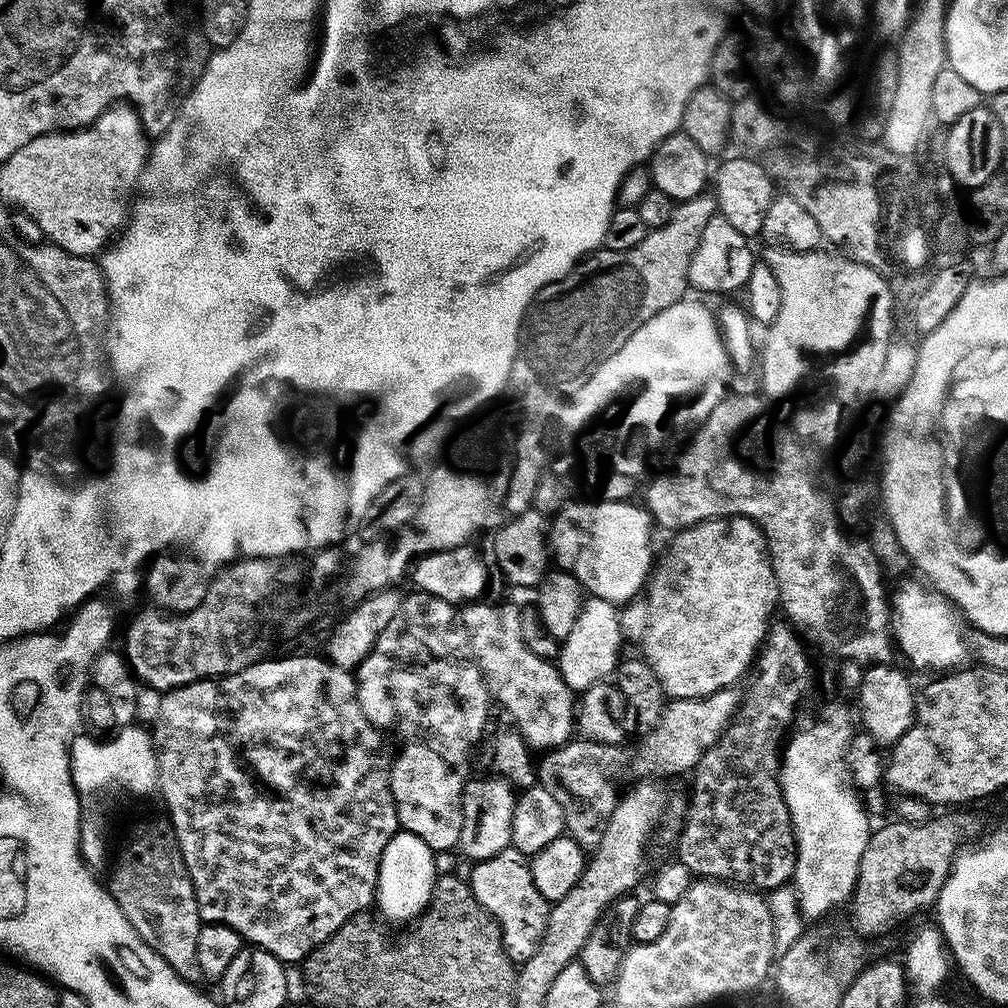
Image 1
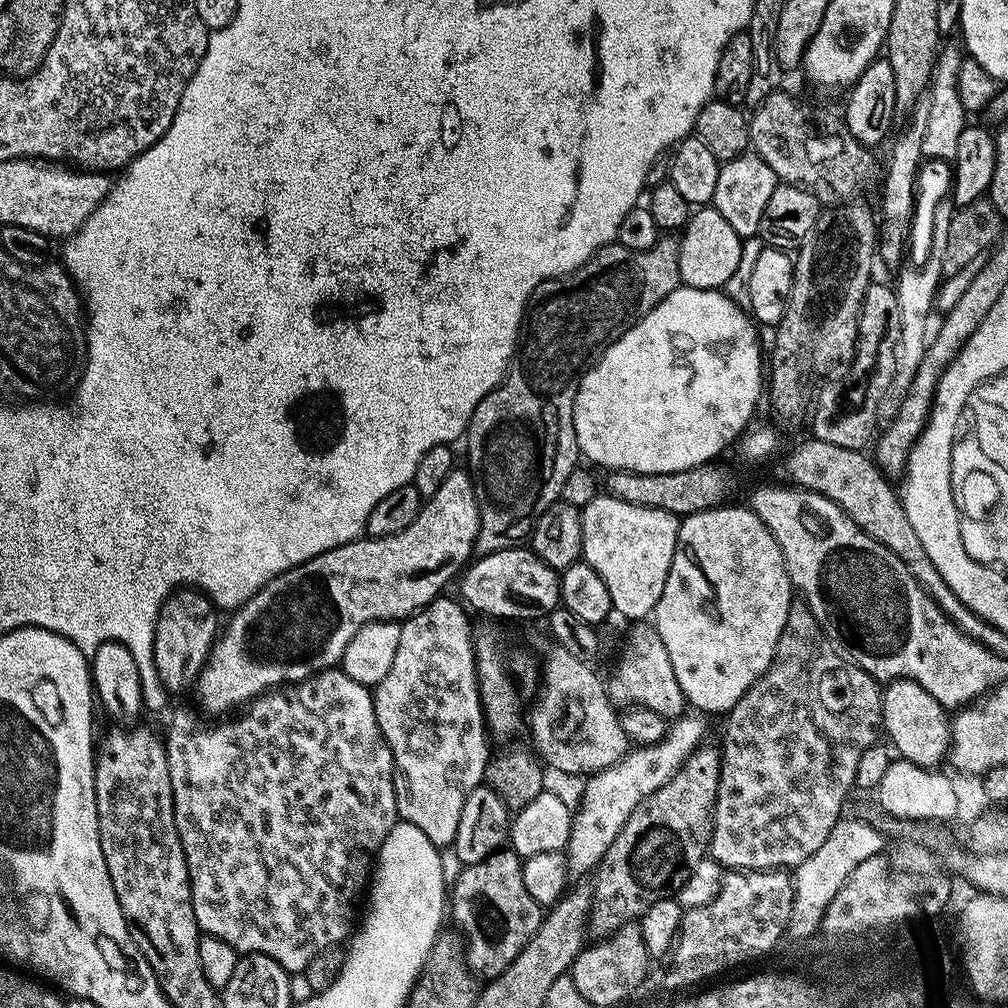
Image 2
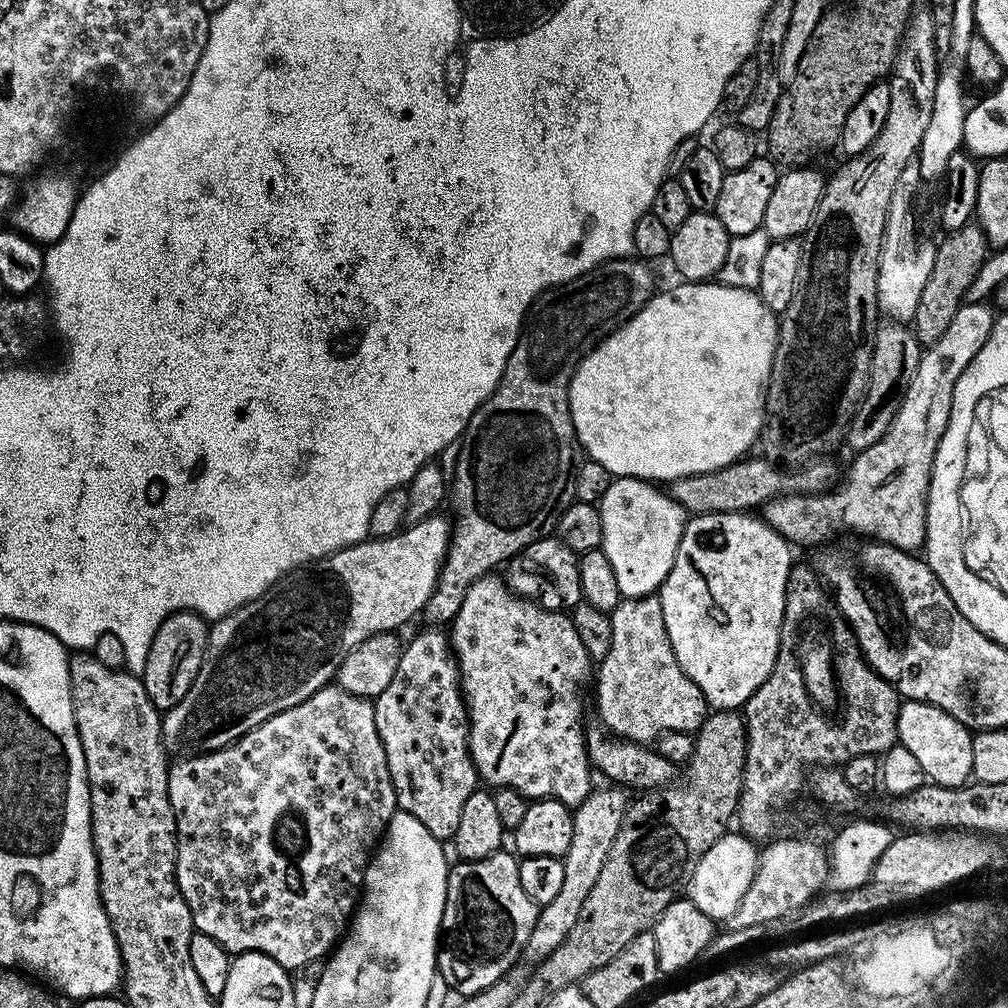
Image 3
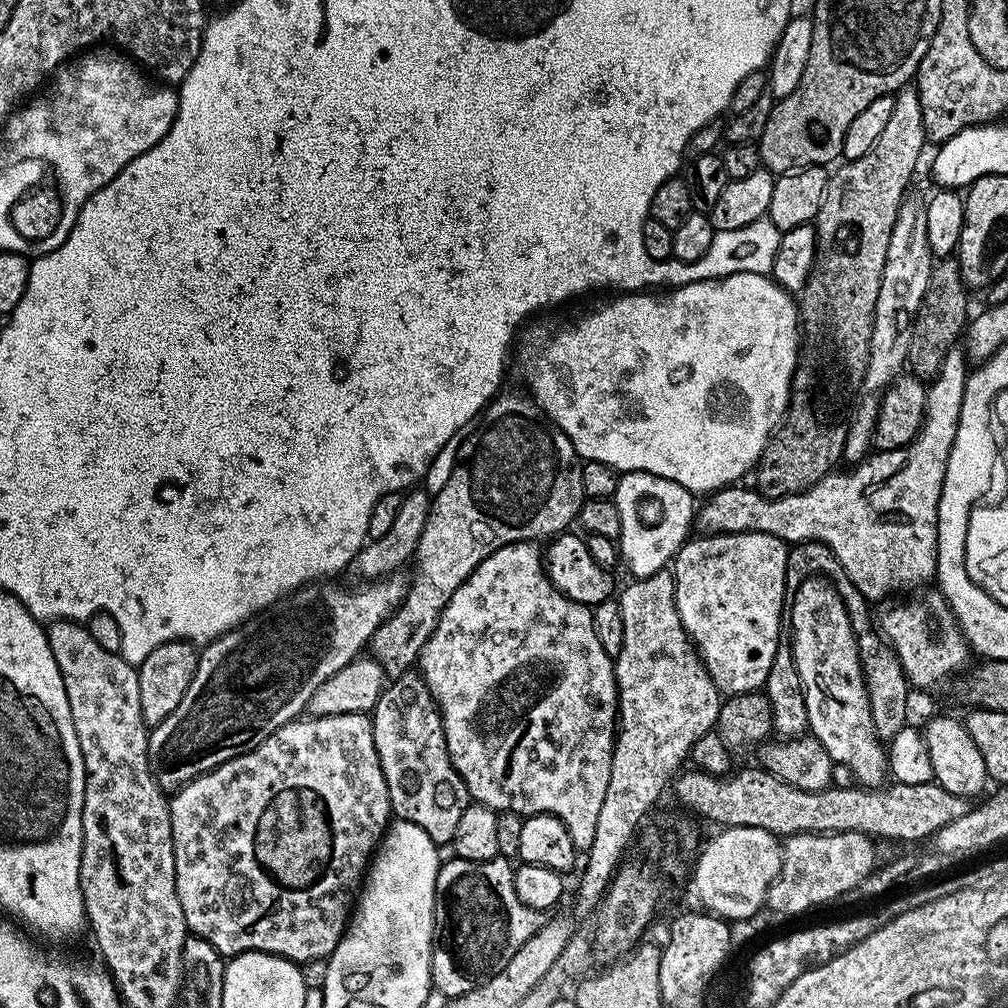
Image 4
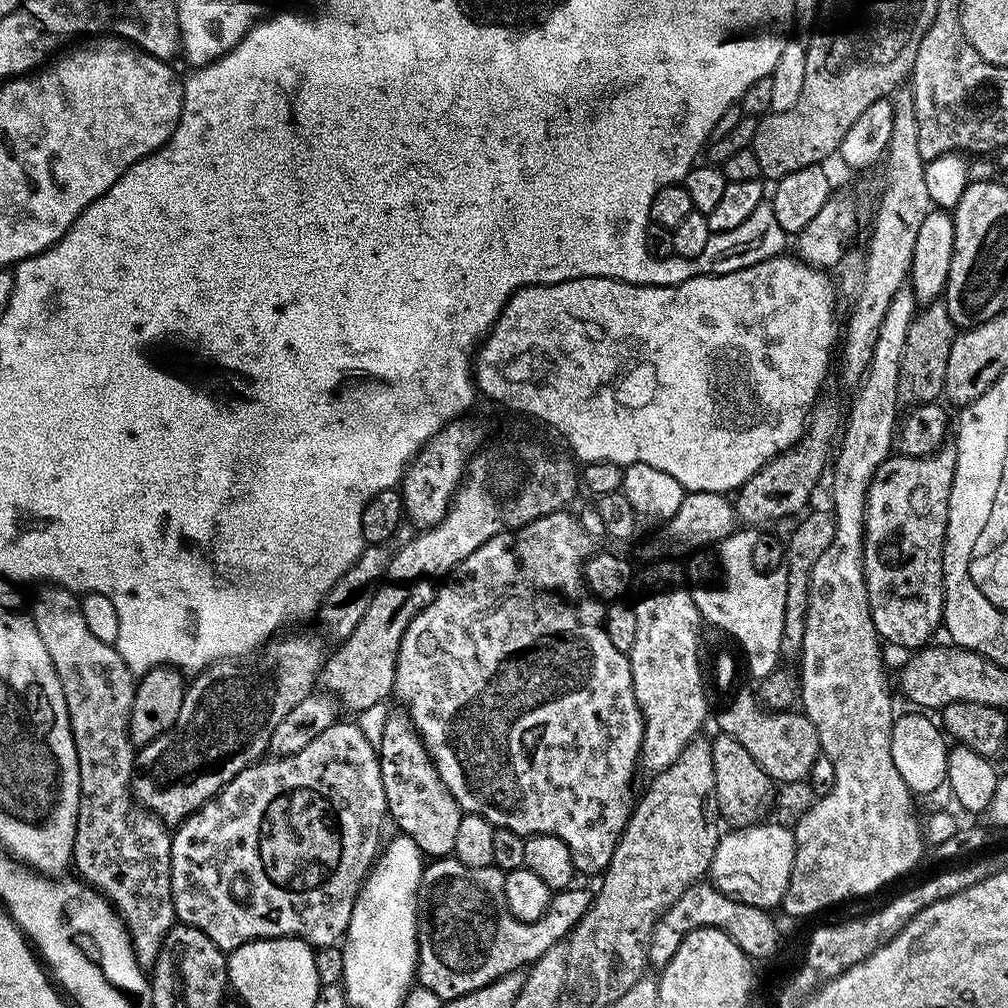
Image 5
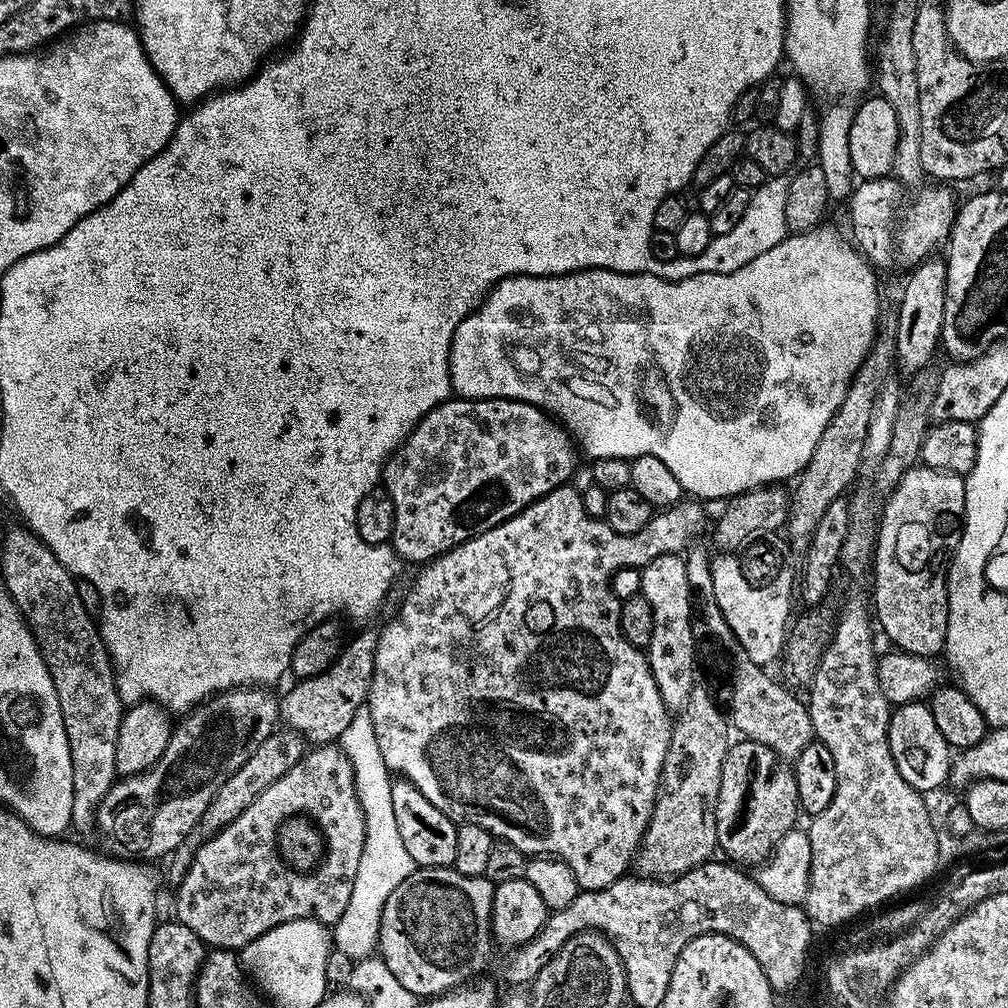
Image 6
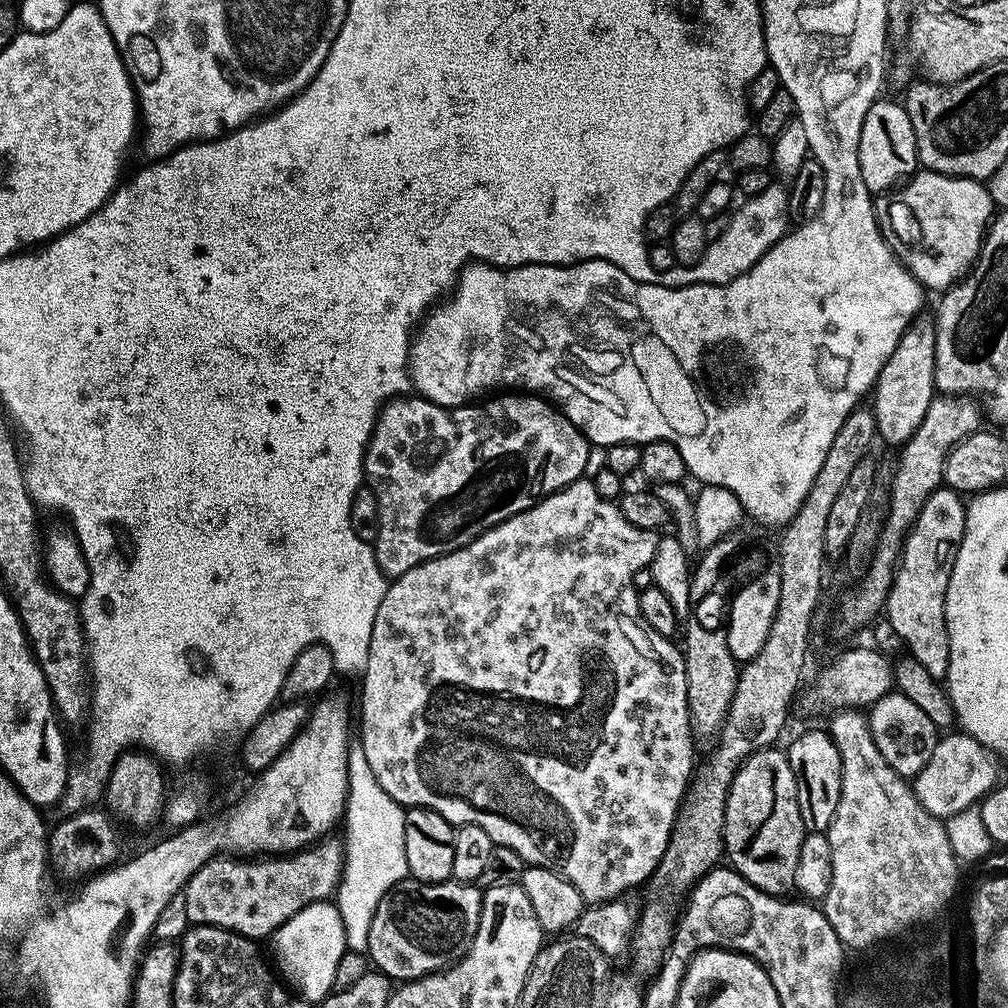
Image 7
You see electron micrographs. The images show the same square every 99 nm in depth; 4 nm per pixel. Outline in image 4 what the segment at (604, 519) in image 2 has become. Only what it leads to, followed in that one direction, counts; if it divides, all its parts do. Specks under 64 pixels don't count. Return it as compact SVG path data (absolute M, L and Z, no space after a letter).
M625 472L620 476L614 499L618 518L622 518L618 541L619 559L628 563L629 570L633 572L632 576L636 578L650 576L663 569L680 551L685 540L689 539L688 527L691 529L694 524L693 493L670 478L662 478L649 472Z

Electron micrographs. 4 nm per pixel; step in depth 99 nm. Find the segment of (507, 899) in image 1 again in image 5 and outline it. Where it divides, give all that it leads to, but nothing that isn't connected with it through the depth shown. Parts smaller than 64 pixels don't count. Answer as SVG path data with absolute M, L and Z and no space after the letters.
M455 858L433 859L431 863L425 867L422 888L426 893L426 896L428 892L429 898L432 899L432 904L426 905L425 908L423 905L422 912L423 915L425 912L426 915L432 916L432 921L430 921L429 924L421 923L418 928L420 956L416 960L416 975L418 977L419 987L432 991L442 1002L445 1000L453 1000L462 994L470 994L474 990L478 990L482 986L486 986L490 982L494 982L506 974L519 972L525 966L531 966L535 960L542 958L542 954L546 954L546 950L550 950L550 946L567 941L570 933L576 929L576 923L578 923L579 920L586 915L586 913L588 913L588 909L591 908L594 899L591 891L588 893L586 889L579 888L579 886L565 888L557 891L555 895L553 895L550 906L546 910L546 914L542 914L542 918L538 918L534 922L526 922L525 920L520 920L511 912L511 910L509 910L508 903L506 902L506 882L504 881L504 873L501 872L499 868L495 866L490 868L471 868Z

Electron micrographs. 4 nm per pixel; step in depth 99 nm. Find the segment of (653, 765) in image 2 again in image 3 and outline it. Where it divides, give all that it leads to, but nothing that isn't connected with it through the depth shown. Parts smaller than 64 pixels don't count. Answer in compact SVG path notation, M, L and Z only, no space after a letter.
M597 787L588 793L582 803L575 805L572 821L574 822L574 838L570 838L570 850L562 857L564 876L558 895L536 913L534 930L526 942L523 955L529 956L532 962L544 960L551 952L558 950L562 942L570 934L570 926L578 919L586 897L590 894L590 886L598 882L598 873L606 863L606 854L610 854L610 846L614 846L614 838L618 838L618 830L622 826L622 818L627 812L630 796L623 787Z

